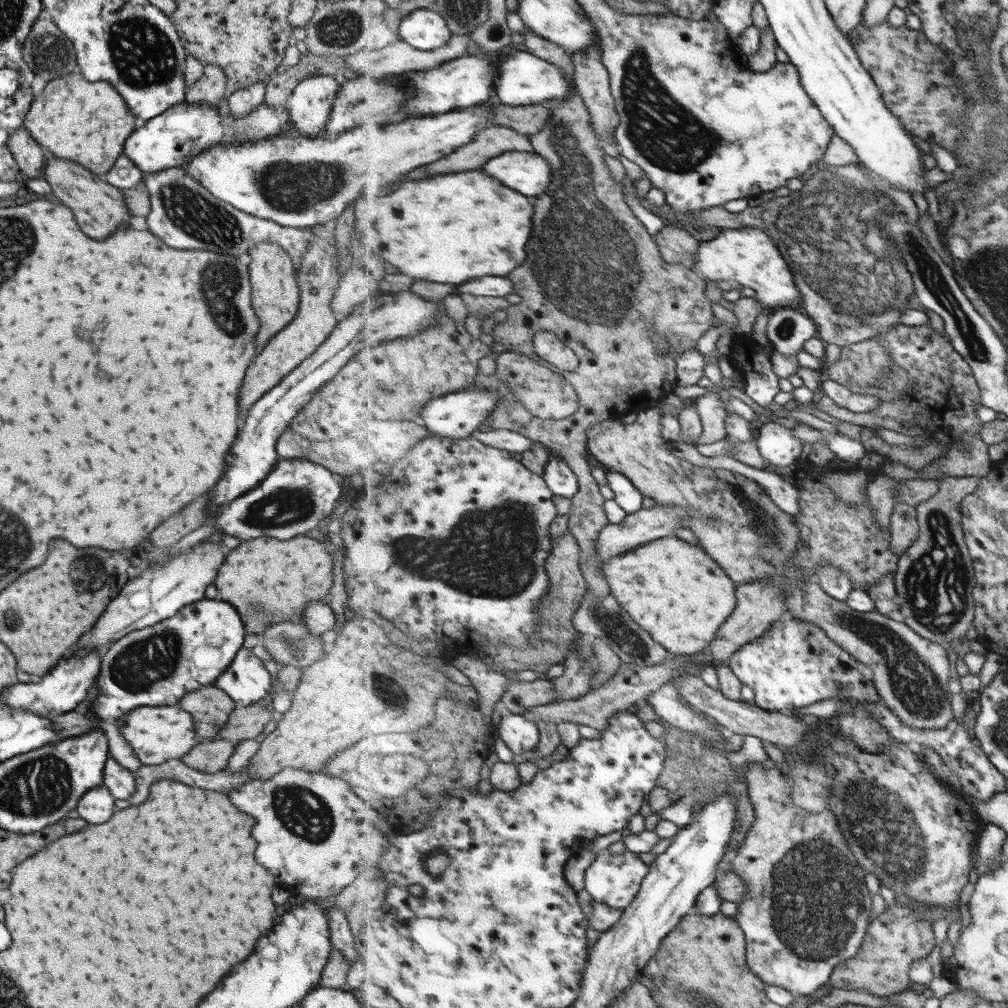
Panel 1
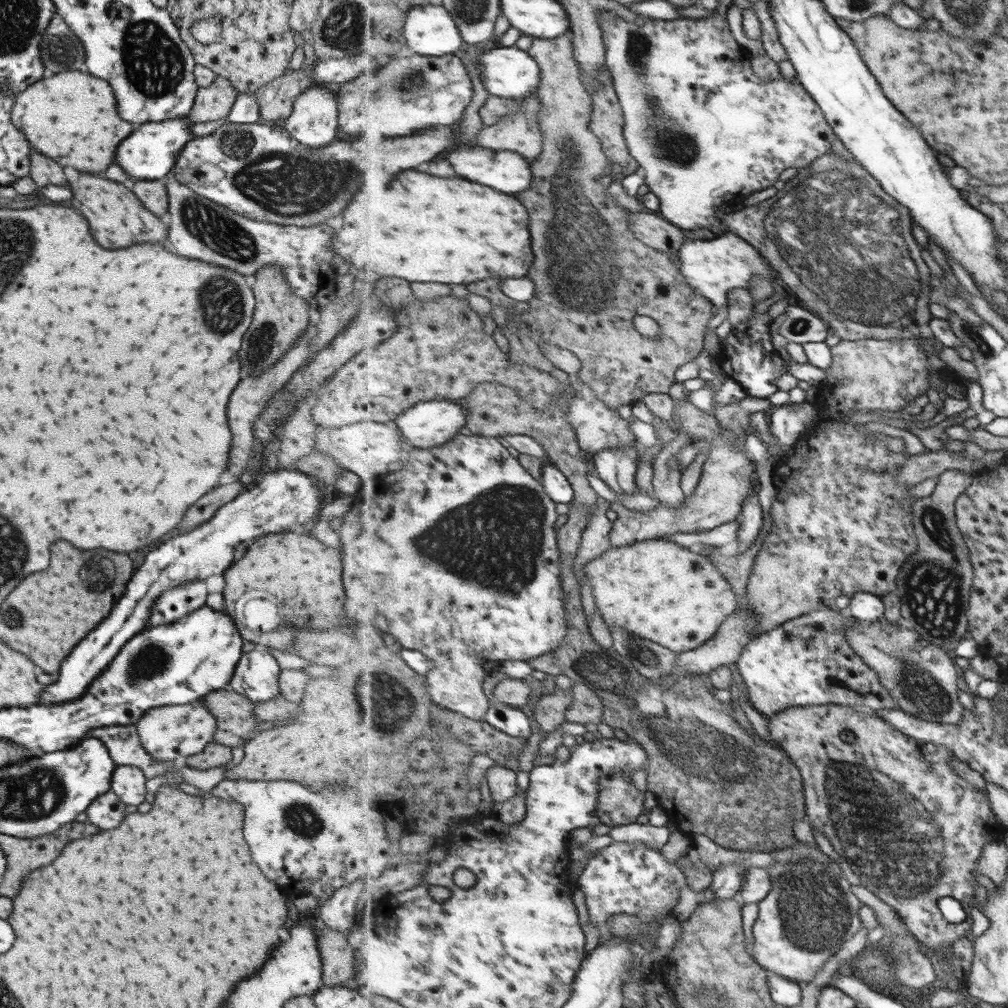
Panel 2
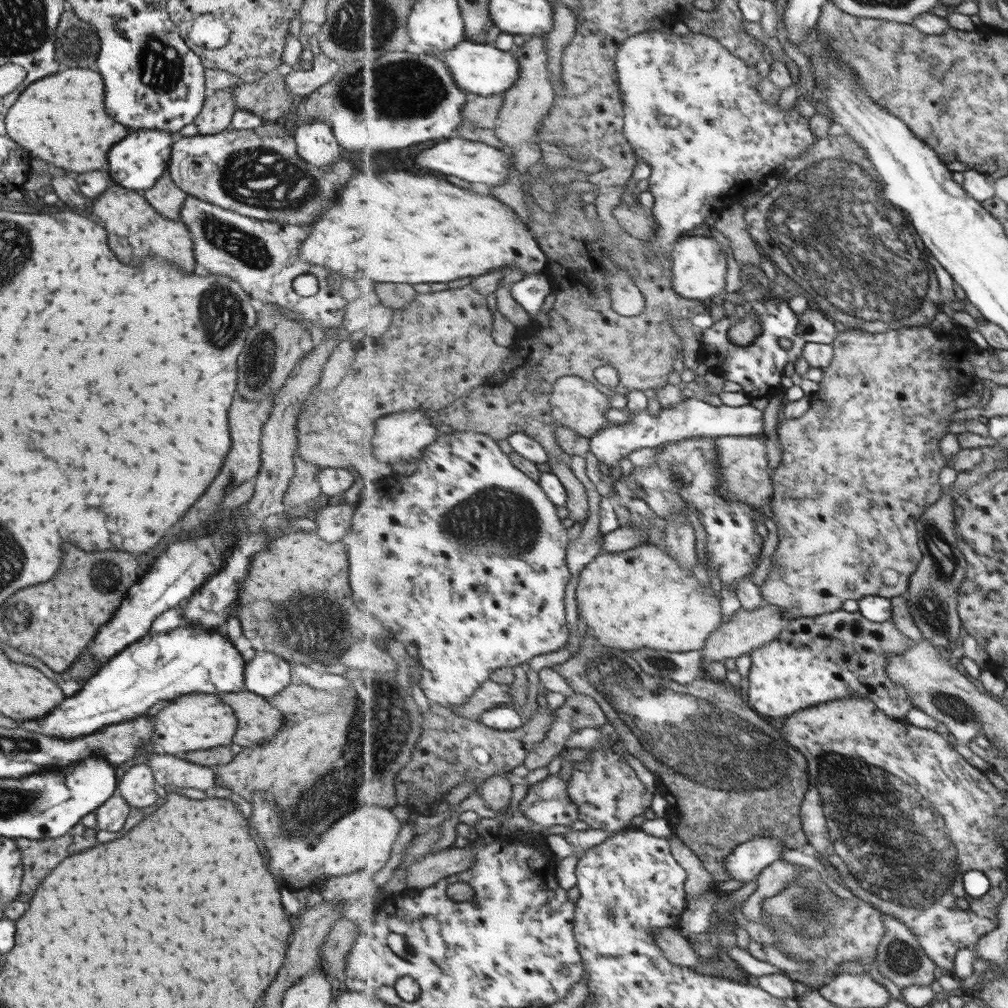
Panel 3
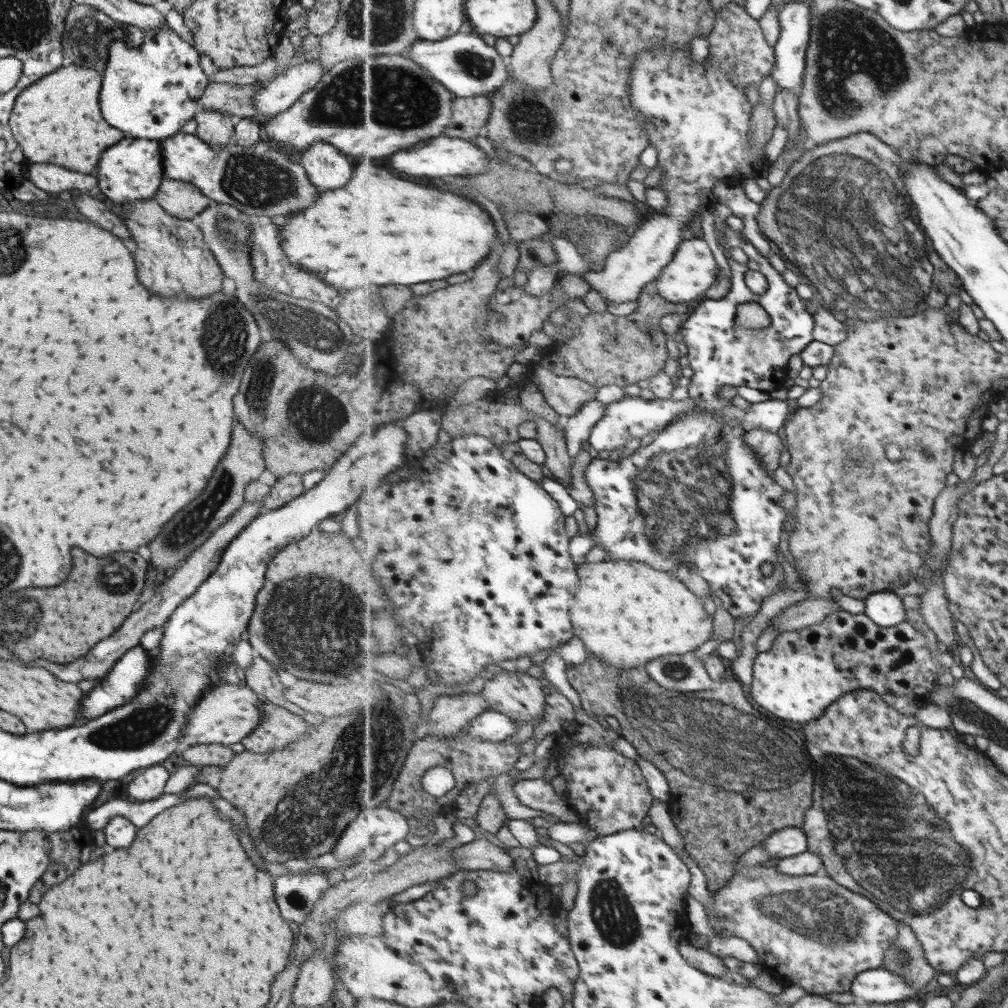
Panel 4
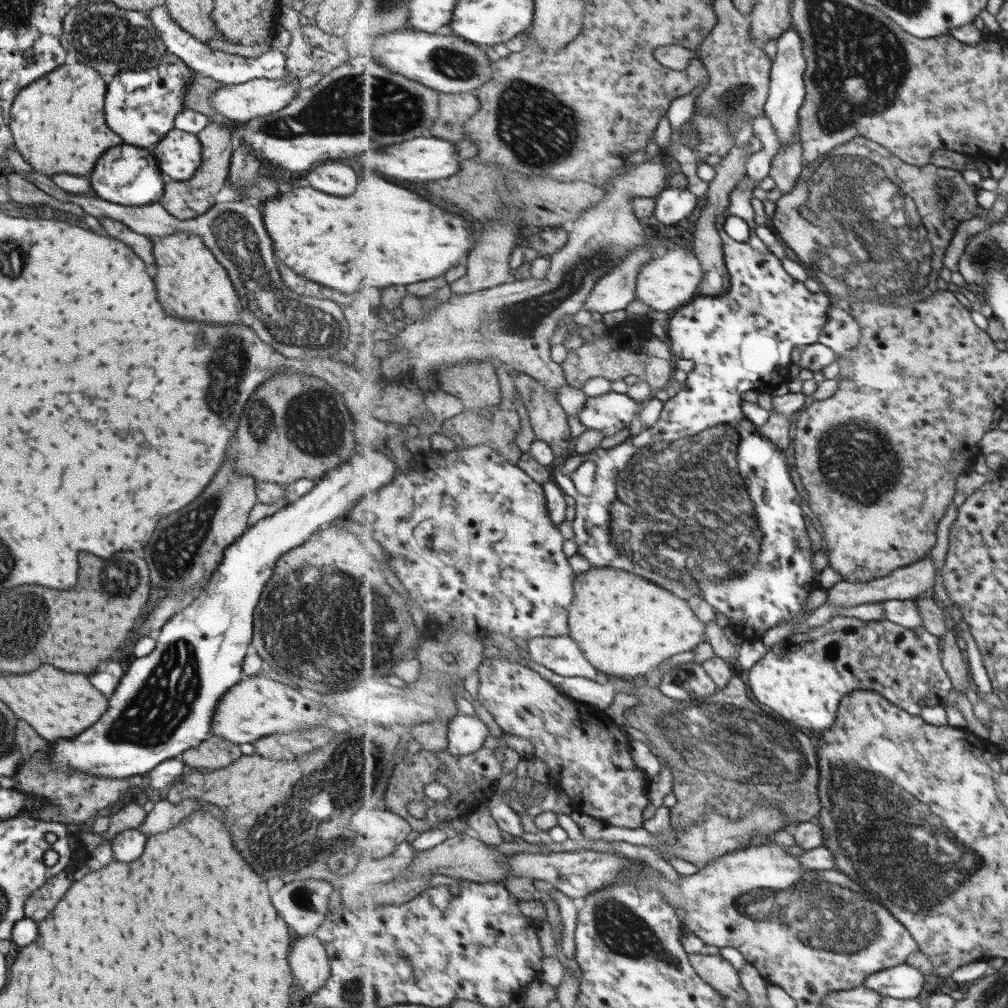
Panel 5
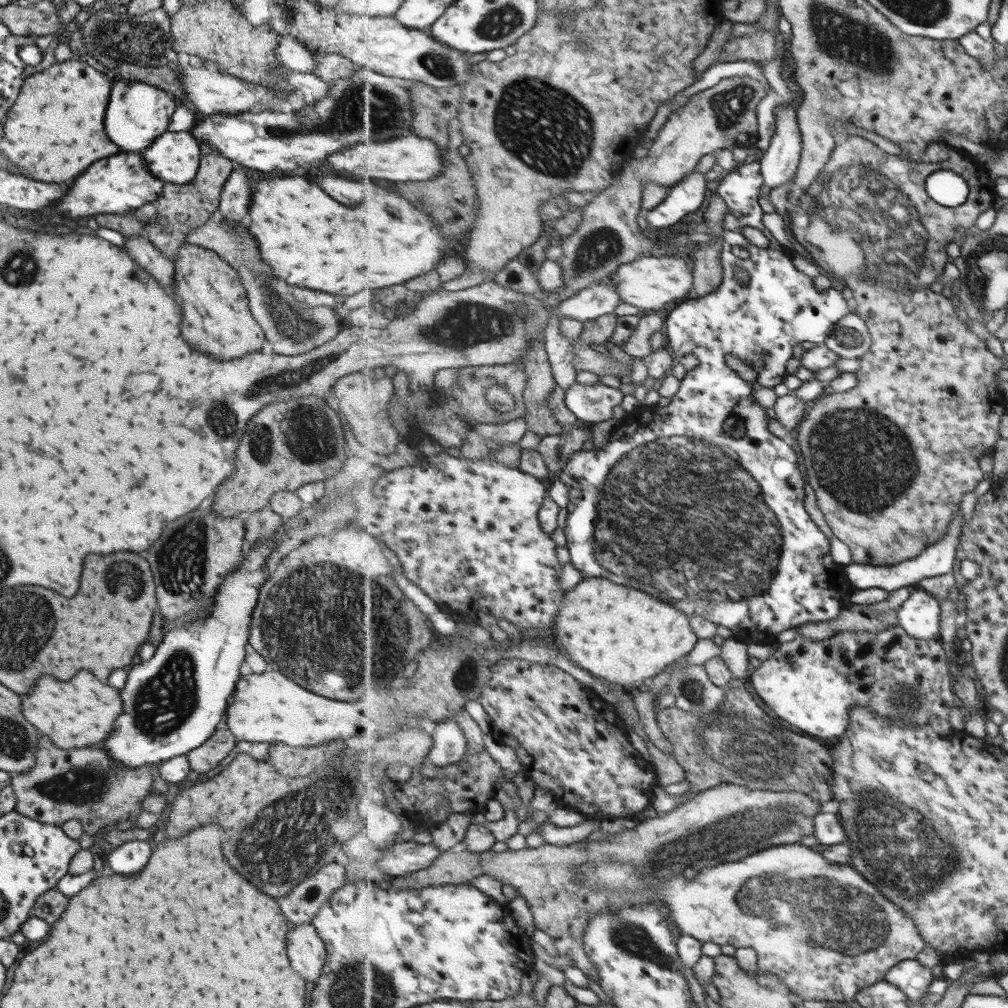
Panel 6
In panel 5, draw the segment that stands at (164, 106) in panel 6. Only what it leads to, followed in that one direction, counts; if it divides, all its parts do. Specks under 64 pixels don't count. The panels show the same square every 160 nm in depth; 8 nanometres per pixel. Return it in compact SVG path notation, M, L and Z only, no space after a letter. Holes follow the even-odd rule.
M168 51L161 61L143 71L124 69L117 72L107 84L106 124L124 138L126 144L148 149L155 146L175 128L175 118L185 108L187 84L196 73L180 57Z

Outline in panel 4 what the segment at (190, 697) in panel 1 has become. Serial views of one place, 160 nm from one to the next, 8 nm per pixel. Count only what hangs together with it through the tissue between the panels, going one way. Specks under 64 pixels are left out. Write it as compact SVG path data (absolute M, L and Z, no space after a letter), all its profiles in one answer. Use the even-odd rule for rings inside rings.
M267 702L262 704L264 716L258 726L241 740L246 751L267 753L284 748L303 737L312 726L304 721L302 713L288 705L280 707Z

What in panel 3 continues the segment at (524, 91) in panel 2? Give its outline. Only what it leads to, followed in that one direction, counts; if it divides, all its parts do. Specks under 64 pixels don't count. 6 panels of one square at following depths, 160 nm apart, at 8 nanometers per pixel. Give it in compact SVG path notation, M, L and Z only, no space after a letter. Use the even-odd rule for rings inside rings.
M467 38L452 52L446 50L436 56L444 59L451 66L460 88L467 90L471 97L477 95L488 97L502 94L502 92L506 94L523 78L521 75L523 64L520 59L512 51L500 50L492 43Z

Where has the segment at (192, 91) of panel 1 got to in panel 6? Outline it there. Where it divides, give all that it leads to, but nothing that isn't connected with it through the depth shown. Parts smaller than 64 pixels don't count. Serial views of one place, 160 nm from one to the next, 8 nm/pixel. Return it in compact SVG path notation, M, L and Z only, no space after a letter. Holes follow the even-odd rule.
M212 149L210 154L201 156L198 173L192 181L186 184L165 182L162 193L158 196L158 200L155 200L158 204L155 212L157 216L150 223L140 222L135 216L132 216L134 210L130 210L120 215L112 213L94 215L91 219L92 225L122 232L124 237L146 237L166 258L175 260L179 248L189 243L186 234L200 229L213 215L213 212L218 210L223 187L235 167L232 160L222 156L218 150Z

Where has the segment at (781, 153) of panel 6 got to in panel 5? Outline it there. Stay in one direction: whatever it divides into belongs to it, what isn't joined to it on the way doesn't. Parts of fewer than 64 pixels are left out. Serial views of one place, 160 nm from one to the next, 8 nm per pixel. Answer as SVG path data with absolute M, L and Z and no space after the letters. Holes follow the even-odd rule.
M794 24L779 38L779 52L771 72L771 95L765 106L766 114L774 121L780 133L783 148L789 147L796 139L800 139L800 111L808 96L805 74L809 67L805 55L805 40L799 28Z

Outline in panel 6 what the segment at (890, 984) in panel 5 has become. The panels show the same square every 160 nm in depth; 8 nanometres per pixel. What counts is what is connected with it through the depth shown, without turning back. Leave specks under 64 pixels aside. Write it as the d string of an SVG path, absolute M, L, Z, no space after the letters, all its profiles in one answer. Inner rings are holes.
M910 959L892 968L885 980L898 985L913 1002L921 1002L929 995L936 976L929 966L924 966L918 959Z

